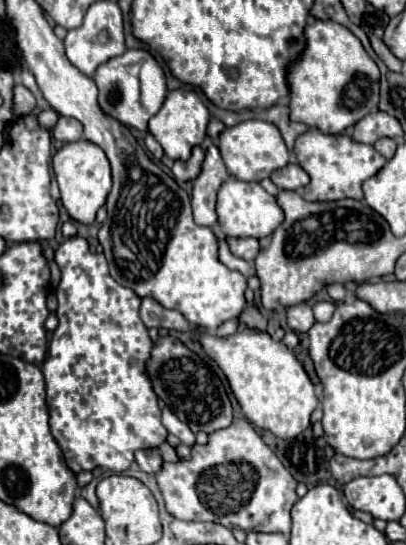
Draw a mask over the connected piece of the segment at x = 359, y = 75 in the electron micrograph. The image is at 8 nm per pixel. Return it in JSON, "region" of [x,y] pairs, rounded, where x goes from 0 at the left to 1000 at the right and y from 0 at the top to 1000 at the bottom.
{"region":[[[778,37],[754,48],[754,92],[709,128],[714,220],[783,235],[798,246],[837,246],[892,213],[931,202],[936,128],[901,99],[892,77],[842,44]]]}

